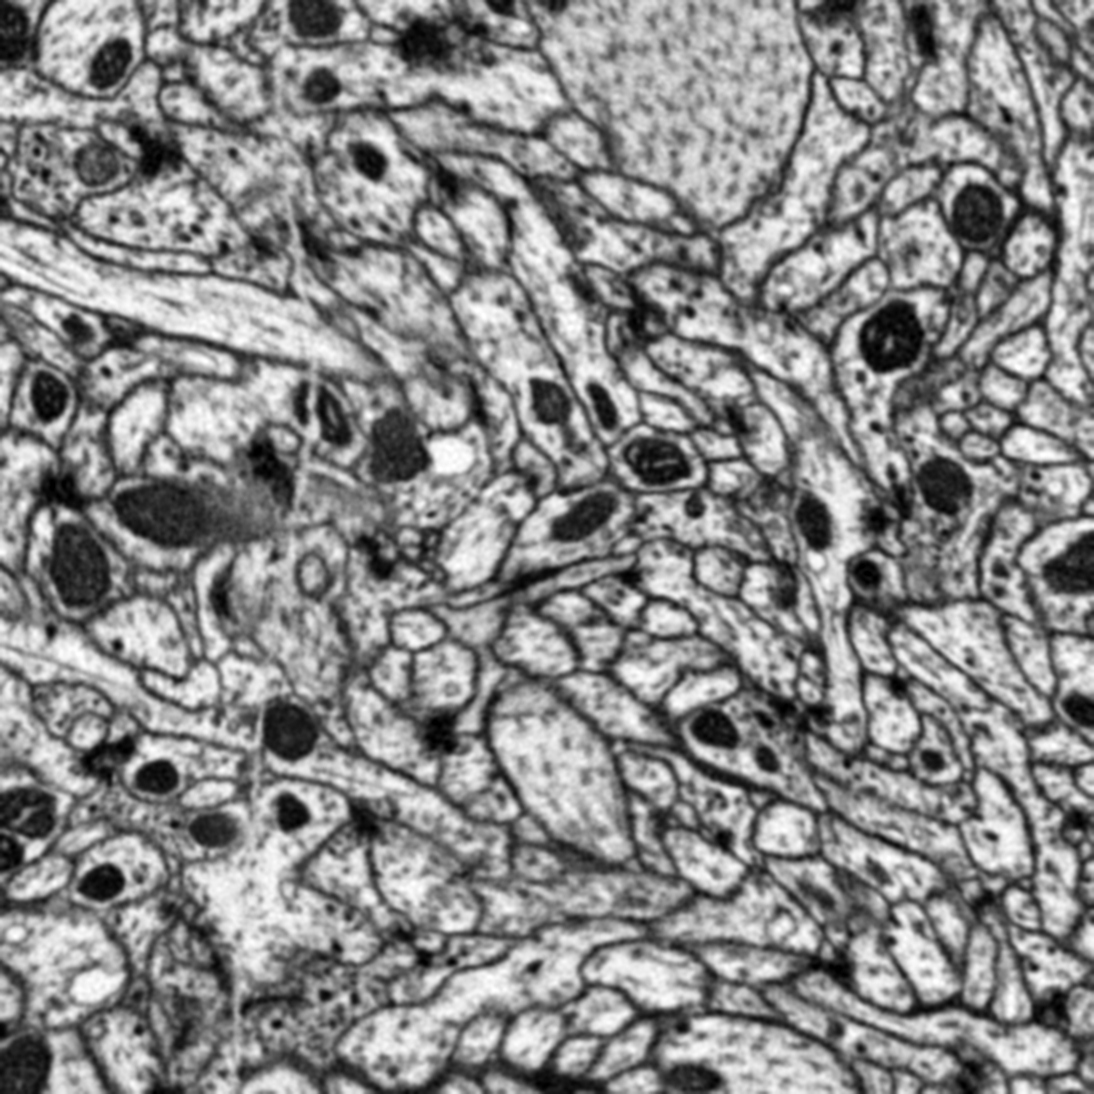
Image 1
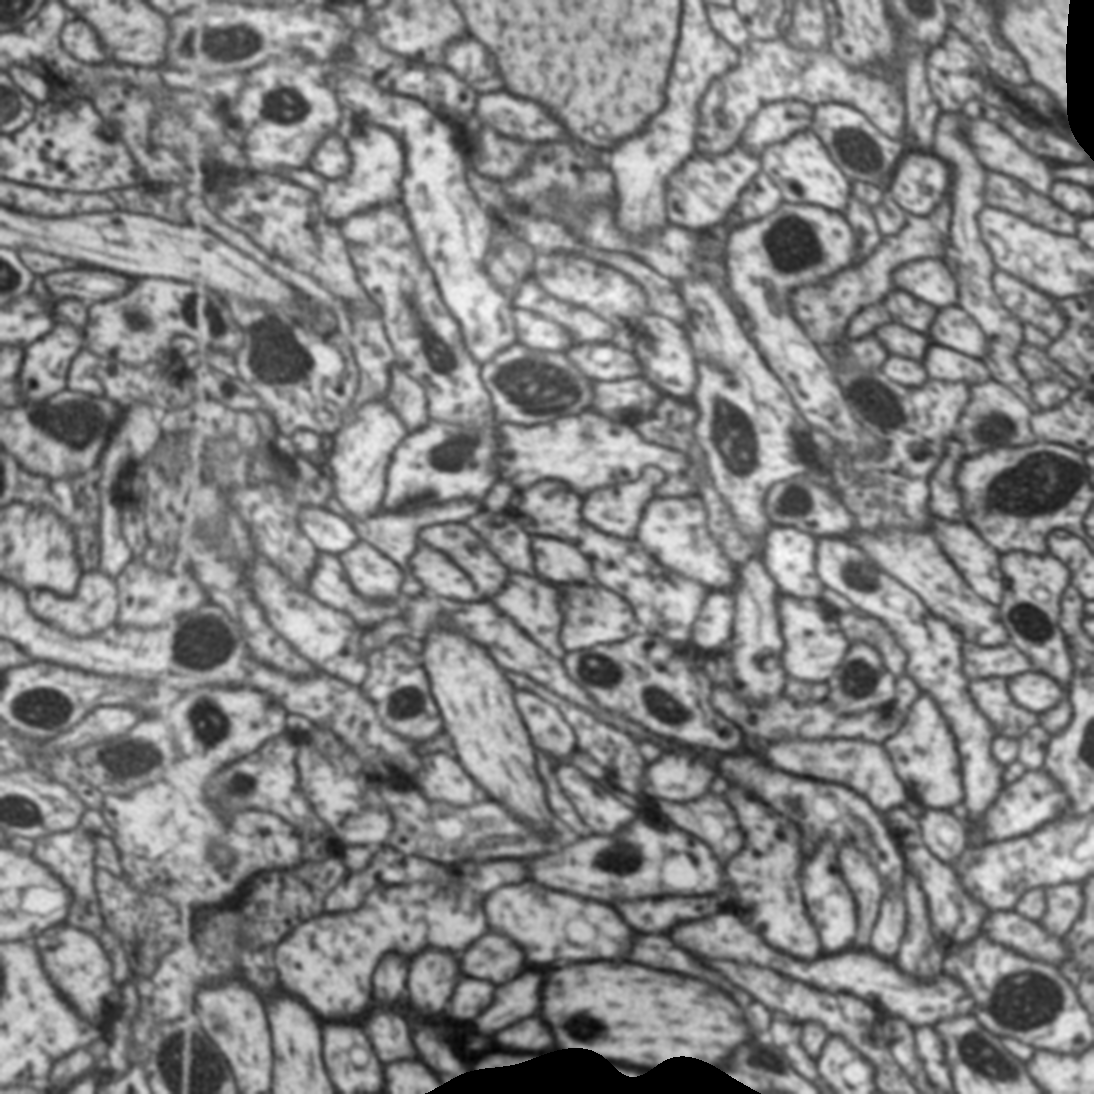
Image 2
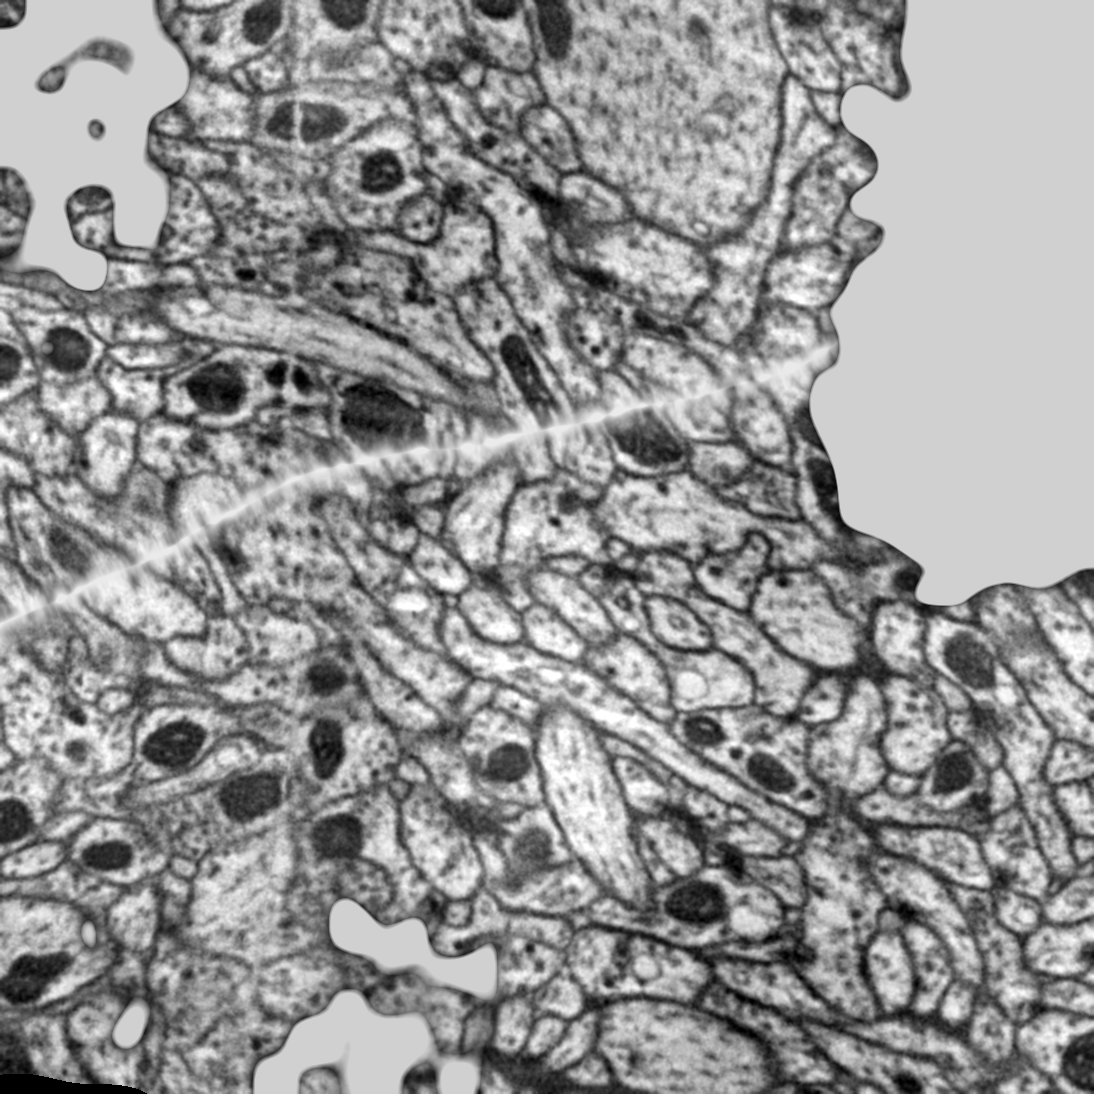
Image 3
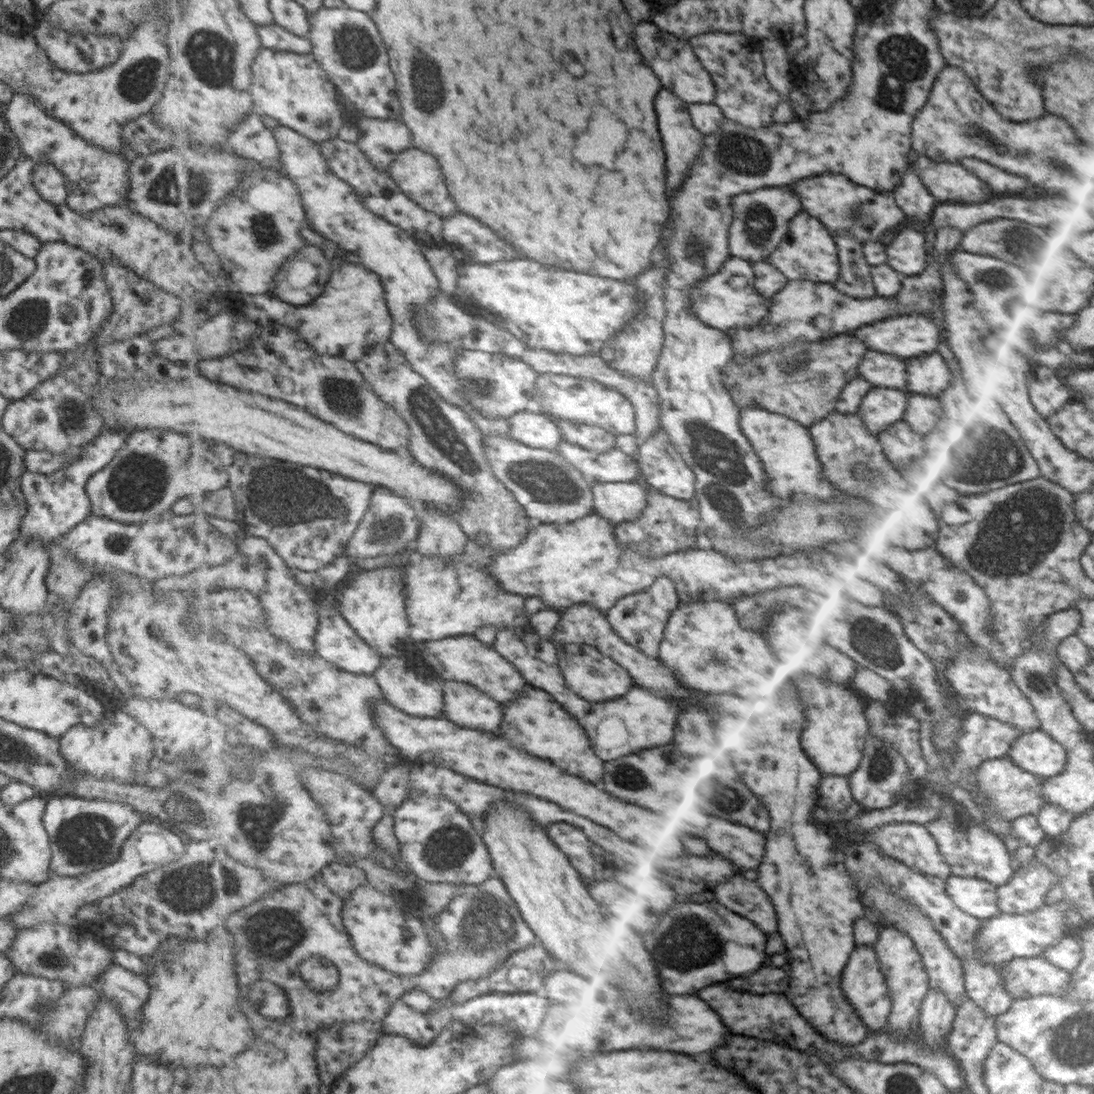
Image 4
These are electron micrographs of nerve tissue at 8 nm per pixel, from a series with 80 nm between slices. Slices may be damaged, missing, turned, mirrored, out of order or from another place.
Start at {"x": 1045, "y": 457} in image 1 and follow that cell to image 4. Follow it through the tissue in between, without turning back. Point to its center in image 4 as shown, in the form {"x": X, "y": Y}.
{"x": 922, "y": 413}

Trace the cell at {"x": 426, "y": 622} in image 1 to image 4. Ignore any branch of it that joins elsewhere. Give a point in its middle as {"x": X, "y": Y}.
{"x": 337, "y": 641}

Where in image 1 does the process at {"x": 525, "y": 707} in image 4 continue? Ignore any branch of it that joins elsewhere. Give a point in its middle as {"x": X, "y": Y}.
{"x": 652, "y": 664}

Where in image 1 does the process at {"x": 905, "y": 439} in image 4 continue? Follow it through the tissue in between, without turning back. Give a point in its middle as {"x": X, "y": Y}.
{"x": 977, "y": 449}

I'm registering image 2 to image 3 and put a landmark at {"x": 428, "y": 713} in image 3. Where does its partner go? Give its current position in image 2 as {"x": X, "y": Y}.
{"x": 314, "y": 669}

